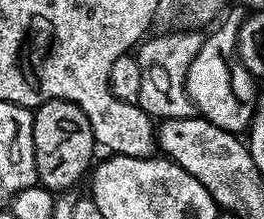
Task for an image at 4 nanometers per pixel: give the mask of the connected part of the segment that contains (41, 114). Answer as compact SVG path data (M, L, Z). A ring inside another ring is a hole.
M56 98L36 107L33 113L32 139L35 143L35 164L38 183L54 192L67 192L90 171L97 150L90 120L71 101Z

